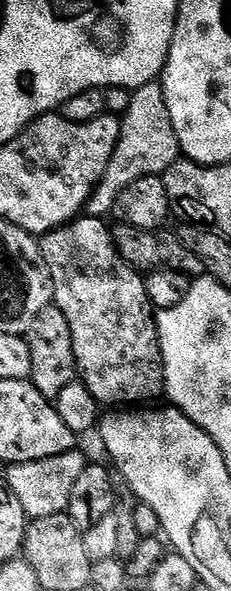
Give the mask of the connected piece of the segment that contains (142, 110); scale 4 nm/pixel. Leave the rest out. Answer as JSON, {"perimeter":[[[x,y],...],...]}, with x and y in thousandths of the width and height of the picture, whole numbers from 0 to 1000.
{"perimeter":[[[688,139],[636,140],[628,147],[593,147],[571,154],[563,181],[519,201],[519,230],[494,252],[494,266],[476,266],[476,279],[442,299],[442,306],[381,335],[377,362],[407,371],[450,371],[502,355],[502,342],[545,313],[580,313],[597,299],[654,296],[706,298],[727,284],[749,283],[784,267],[771,232],[753,225],[753,212],[736,212],[736,184],[719,184],[719,164],[706,146]]]}

